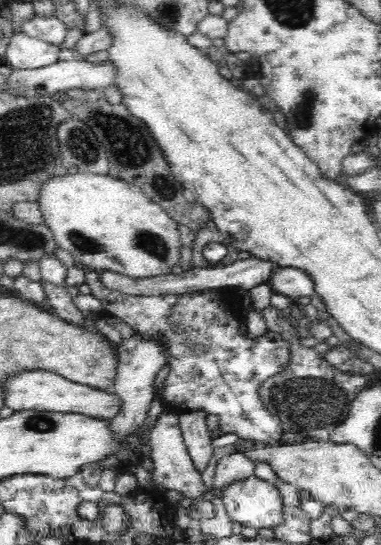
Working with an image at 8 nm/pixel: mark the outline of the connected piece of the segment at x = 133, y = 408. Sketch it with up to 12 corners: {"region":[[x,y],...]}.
{"region":[[134,334],[117,347],[109,393],[122,438],[142,426],[154,401],[163,347]]}

